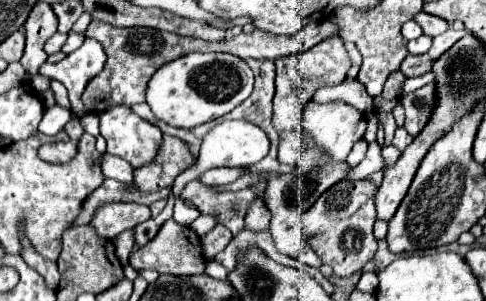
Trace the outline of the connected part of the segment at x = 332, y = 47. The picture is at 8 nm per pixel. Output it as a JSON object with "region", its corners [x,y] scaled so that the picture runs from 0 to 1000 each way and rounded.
{"region":[[[687,120],[621,179],[568,193],[564,219],[568,219],[568,319],[564,319],[560,412],[572,439],[580,439],[580,432],[621,432],[617,399],[621,399],[621,365],[630,339],[642,332],[654,292],[700,279],[712,259],[712,239],[724,219],[724,206],[716,193],[716,173],[704,133]]]}

